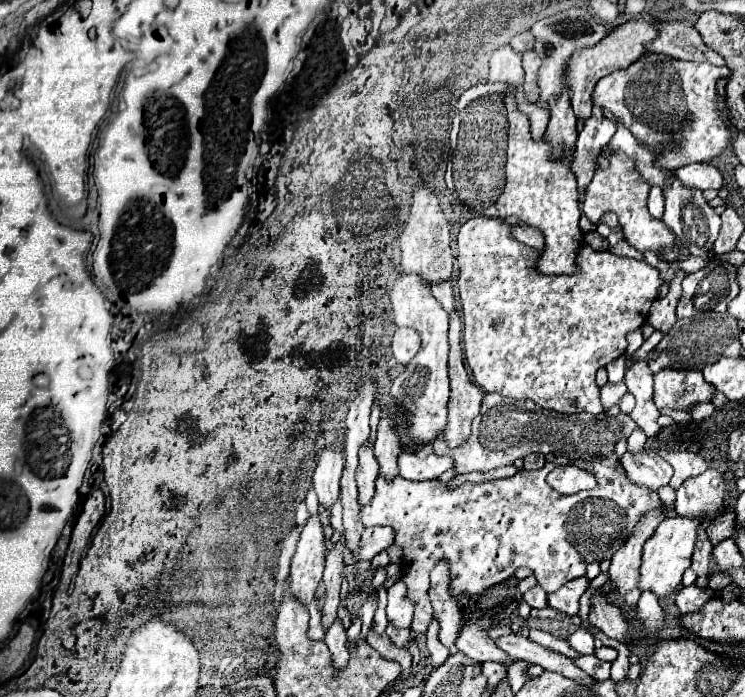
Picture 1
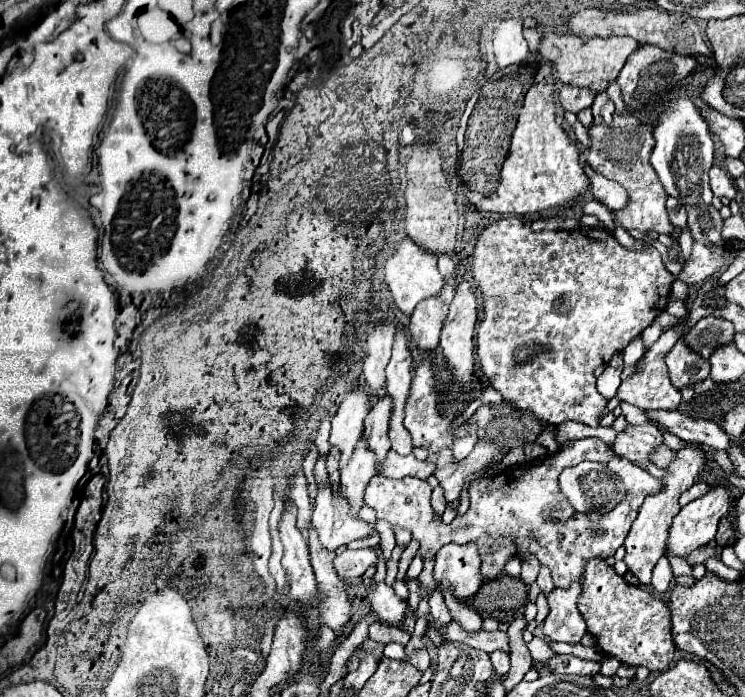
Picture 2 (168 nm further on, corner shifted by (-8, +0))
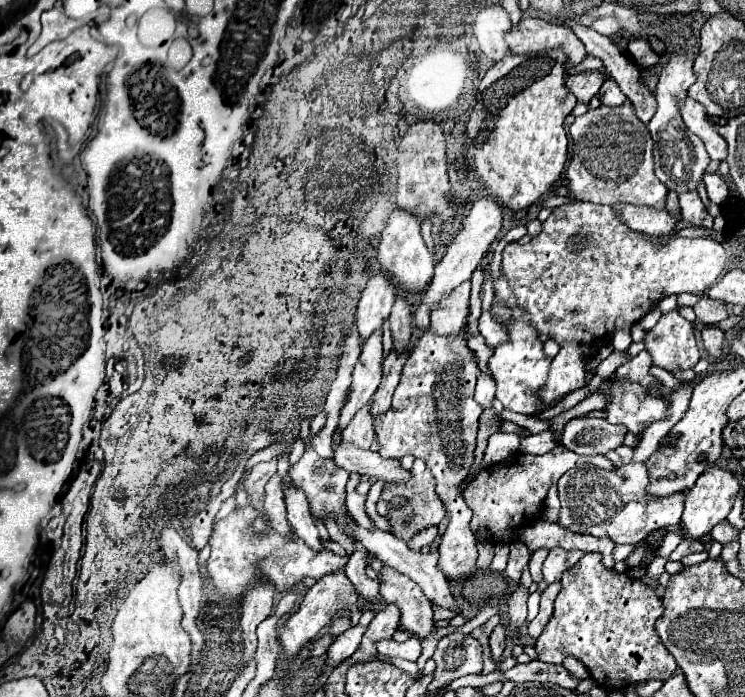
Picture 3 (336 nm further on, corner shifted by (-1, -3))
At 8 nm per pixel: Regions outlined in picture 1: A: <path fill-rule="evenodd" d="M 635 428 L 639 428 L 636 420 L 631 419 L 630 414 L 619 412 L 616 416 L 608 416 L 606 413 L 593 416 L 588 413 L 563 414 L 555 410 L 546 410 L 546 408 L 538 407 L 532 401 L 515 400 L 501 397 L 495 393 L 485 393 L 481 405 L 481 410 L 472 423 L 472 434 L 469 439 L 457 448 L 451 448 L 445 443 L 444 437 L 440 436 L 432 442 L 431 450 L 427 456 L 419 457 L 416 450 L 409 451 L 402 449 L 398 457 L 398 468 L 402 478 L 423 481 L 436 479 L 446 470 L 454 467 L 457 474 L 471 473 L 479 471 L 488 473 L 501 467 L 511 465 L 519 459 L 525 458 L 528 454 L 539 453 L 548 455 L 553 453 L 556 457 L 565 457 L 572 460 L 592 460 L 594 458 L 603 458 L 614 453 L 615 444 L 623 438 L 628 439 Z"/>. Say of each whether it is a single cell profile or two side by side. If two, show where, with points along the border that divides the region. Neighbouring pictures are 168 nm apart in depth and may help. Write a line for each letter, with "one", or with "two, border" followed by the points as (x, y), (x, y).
A: two, border (432, 452), (439, 455), (448, 455), (452, 459), (454, 466)

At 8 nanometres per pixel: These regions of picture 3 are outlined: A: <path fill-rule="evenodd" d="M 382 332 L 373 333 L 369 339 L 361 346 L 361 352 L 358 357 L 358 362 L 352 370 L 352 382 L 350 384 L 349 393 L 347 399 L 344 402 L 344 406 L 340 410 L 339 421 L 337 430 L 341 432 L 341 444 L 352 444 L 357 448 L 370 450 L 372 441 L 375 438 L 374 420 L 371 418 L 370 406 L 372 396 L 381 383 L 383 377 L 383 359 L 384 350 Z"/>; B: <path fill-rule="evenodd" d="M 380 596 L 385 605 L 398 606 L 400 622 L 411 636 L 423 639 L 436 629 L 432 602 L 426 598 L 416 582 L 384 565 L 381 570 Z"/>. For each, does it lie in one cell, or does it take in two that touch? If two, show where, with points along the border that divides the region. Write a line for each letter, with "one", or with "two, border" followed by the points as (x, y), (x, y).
A: two, border (370, 402), (368, 401), (353, 415), (341, 432)
B: one

